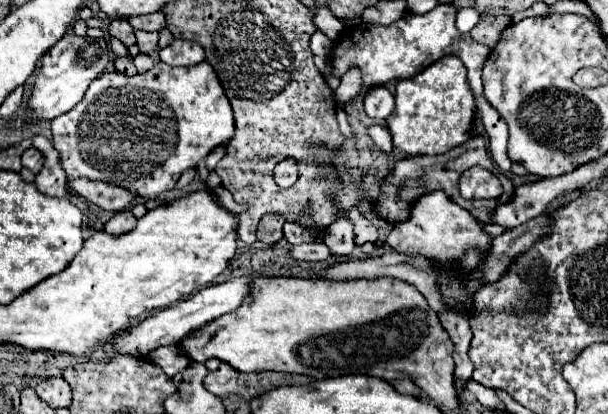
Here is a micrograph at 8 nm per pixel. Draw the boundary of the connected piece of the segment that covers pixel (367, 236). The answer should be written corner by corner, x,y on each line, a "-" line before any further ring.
357,209
349,211
349,219
355,225
355,243
357,245
363,245
367,241
371,241
371,243
377,241
377,227
369,219
365,219

